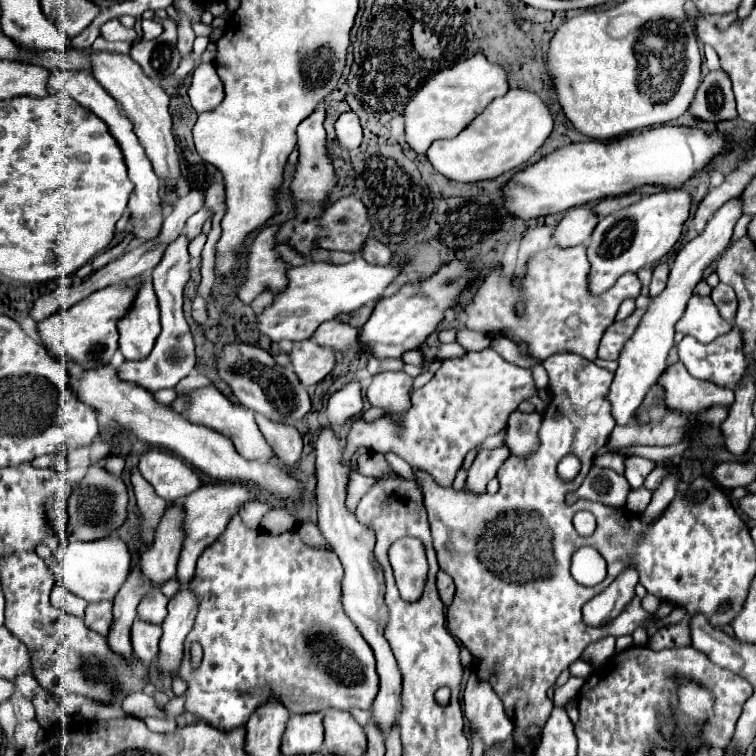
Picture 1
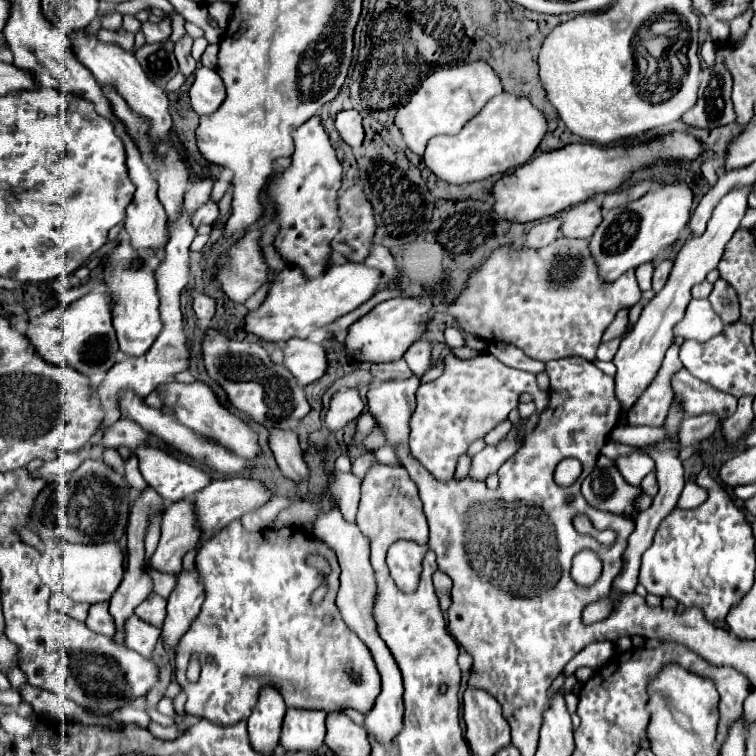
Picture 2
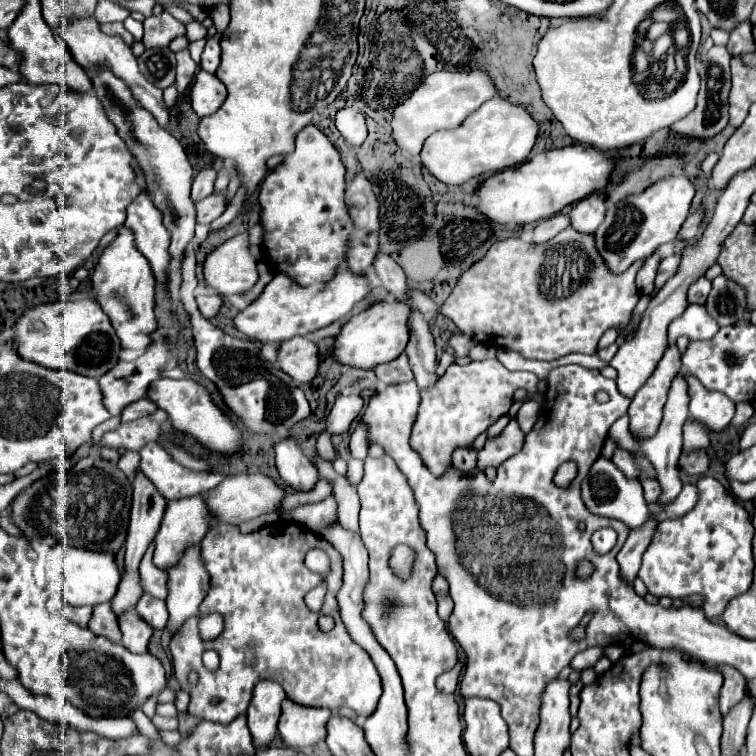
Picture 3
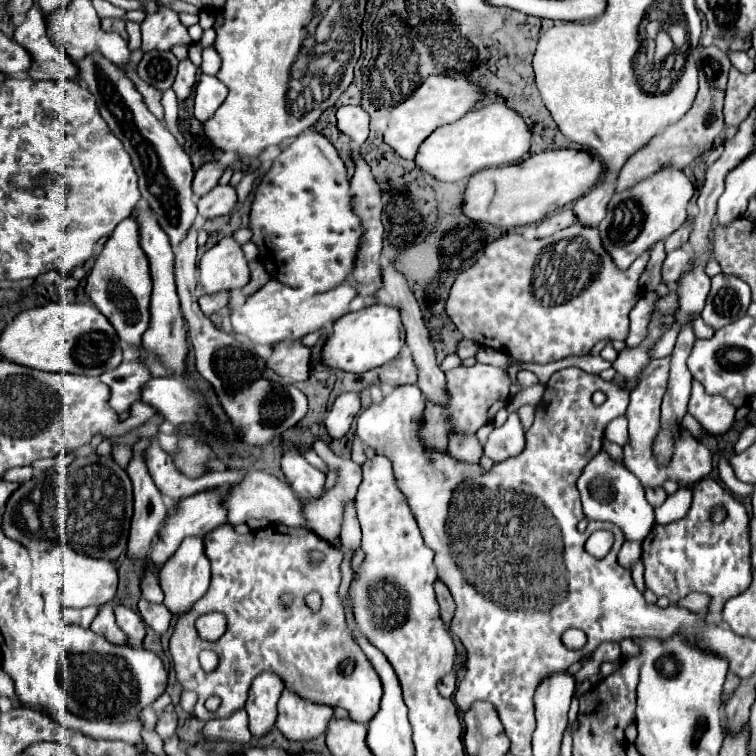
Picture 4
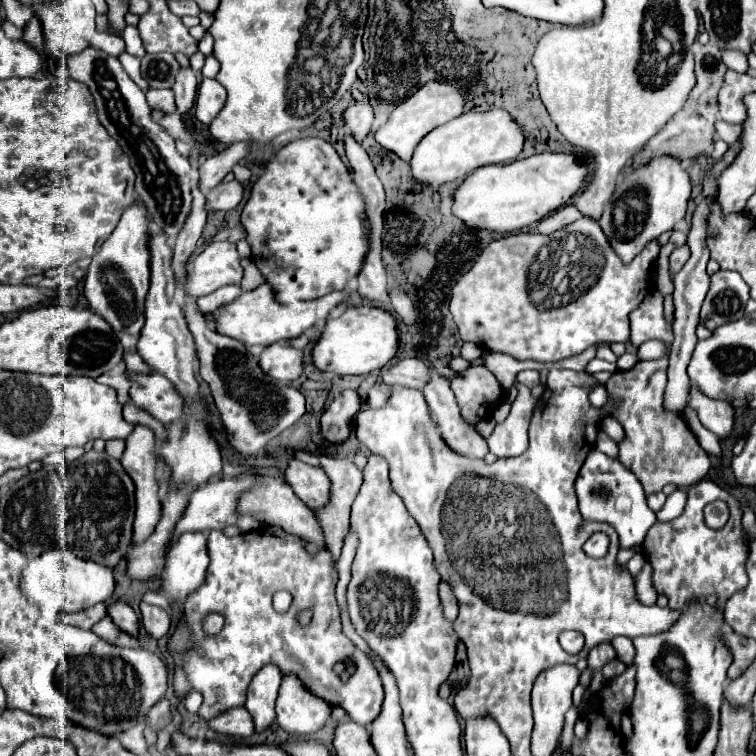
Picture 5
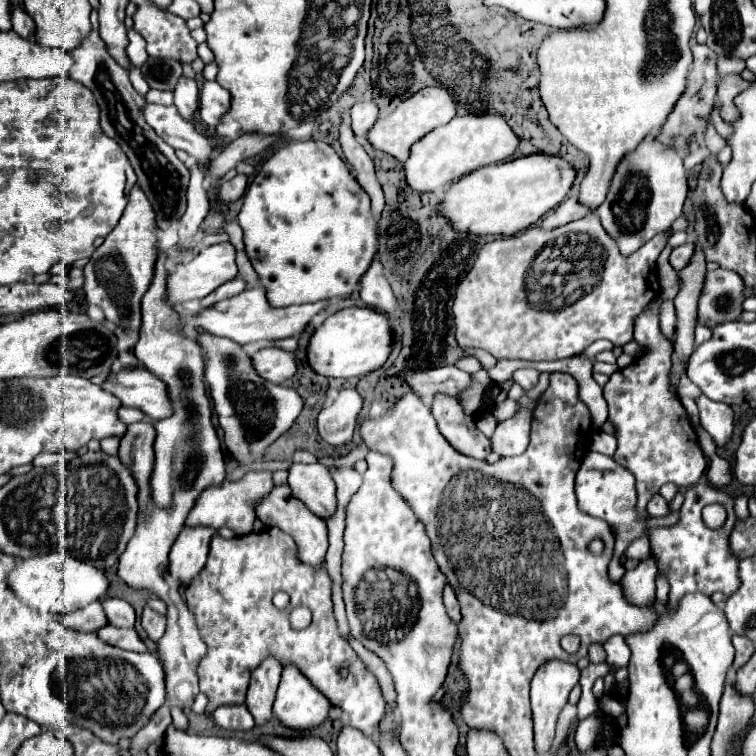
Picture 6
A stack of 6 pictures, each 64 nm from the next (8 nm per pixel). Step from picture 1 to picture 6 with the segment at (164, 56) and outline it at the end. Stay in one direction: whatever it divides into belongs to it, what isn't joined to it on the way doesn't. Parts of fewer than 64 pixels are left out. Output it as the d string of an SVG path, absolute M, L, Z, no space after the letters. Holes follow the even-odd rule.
M148 58L142 66L142 76L156 90L174 90L182 74L182 64L176 60Z

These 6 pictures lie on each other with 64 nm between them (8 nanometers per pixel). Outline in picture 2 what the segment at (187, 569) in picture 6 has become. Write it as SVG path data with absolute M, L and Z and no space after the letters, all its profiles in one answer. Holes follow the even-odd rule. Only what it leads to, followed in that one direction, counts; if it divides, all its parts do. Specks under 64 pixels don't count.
M196 568L192 572L180 572L178 586L168 598L168 616L162 626L162 642L168 648L176 648L180 636L188 632L192 620L198 616L204 602L204 590L196 574Z

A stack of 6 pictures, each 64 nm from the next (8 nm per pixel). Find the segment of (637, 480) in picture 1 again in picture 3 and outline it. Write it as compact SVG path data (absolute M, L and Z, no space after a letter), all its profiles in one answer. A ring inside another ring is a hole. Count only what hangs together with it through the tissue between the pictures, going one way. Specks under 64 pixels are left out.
M618 448L616 452L614 452L614 458L612 458L612 462L626 474L626 476L634 476L636 474L636 464L634 464L634 458L632 458L632 454L630 452L626 452L626 450L622 450L622 448Z

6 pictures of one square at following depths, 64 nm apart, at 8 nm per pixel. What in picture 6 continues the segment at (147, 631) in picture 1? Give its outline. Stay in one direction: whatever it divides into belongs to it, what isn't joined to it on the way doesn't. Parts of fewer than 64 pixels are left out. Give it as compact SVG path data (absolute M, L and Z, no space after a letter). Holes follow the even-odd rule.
M108 598L108 600L102 602L102 606L104 606L106 618L108 618L108 622L112 626L118 626L118 628L134 628L136 614L134 614L134 608L126 600Z

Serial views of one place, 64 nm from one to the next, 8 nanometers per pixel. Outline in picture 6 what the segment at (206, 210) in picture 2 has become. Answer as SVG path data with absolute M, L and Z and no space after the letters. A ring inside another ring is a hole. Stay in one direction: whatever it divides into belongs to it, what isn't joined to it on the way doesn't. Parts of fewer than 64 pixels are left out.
M242 174L234 176L230 182L222 182L222 186L218 188L218 194L216 194L218 202L222 202L222 204L232 204L232 202L236 202L236 200L244 194L246 184L248 184L248 178L242 176Z

